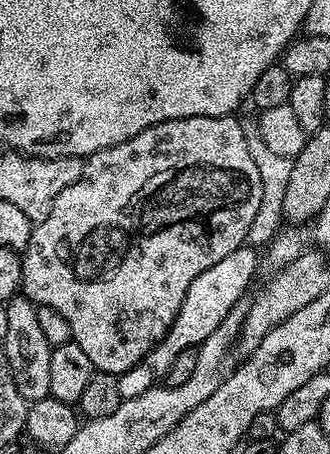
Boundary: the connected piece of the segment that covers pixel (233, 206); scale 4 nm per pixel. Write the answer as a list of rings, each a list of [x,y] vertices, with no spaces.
[[[191,116],[190,118],[180,118],[179,120],[167,120],[155,124],[151,128],[147,128],[143,132],[139,132],[139,136],[131,136],[127,140],[123,140],[123,144],[115,144],[111,148],[103,148],[99,152],[90,154],[85,159],[85,167],[83,168],[83,176],[79,180],[75,180],[75,184],[71,184],[67,188],[63,188],[63,192],[59,192],[59,196],[55,196],[55,204],[51,204],[51,213],[48,214],[47,220],[36,223],[34,225],[29,243],[26,244],[21,254],[21,267],[23,268],[23,276],[21,277],[20,293],[28,298],[30,302],[37,306],[46,306],[47,308],[55,308],[55,312],[59,312],[59,316],[63,316],[63,320],[67,320],[68,326],[71,328],[71,340],[75,344],[79,344],[79,348],[83,348],[83,353],[91,359],[94,371],[103,374],[116,374],[120,376],[123,372],[127,372],[131,368],[135,368],[142,360],[145,359],[152,350],[155,349],[163,340],[165,333],[171,328],[171,324],[175,320],[175,316],[179,312],[179,308],[183,304],[183,296],[187,296],[187,288],[191,288],[195,276],[200,276],[202,272],[207,272],[207,268],[211,268],[211,264],[219,264],[219,260],[223,260],[223,256],[227,256],[227,252],[235,252],[235,248],[246,245],[248,229],[251,228],[251,222],[255,218],[255,214],[259,212],[260,197],[265,194],[260,186],[259,171],[255,168],[255,162],[251,158],[248,140],[245,138],[246,127],[237,123],[238,119],[233,116],[223,118],[212,118],[211,116]]]

